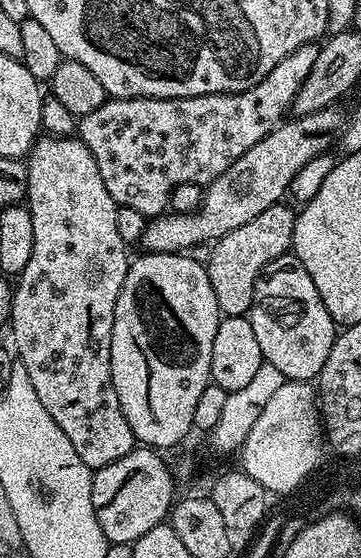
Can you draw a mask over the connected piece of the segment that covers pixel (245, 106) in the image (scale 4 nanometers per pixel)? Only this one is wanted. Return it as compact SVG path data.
M250 86L250 90L245 92L186 98L108 98L102 106L98 106L98 110L79 121L78 136L90 154L94 154L102 182L106 182L106 190L110 190L110 198L114 198L116 205L138 210L138 214L151 218L169 211L172 192L178 186L212 184L214 178L221 176L235 160L242 158L254 142L262 142L262 138L278 127L289 112L287 108L280 108L276 92L260 92L257 86Z

